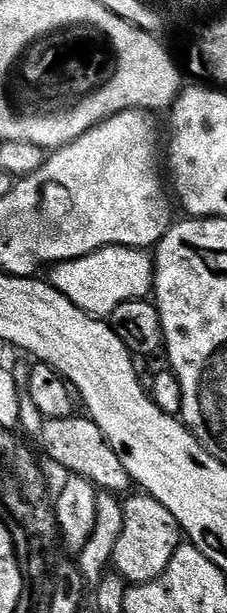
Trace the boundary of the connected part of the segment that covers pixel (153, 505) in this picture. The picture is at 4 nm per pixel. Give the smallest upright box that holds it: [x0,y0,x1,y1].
[111,496,182,585]

